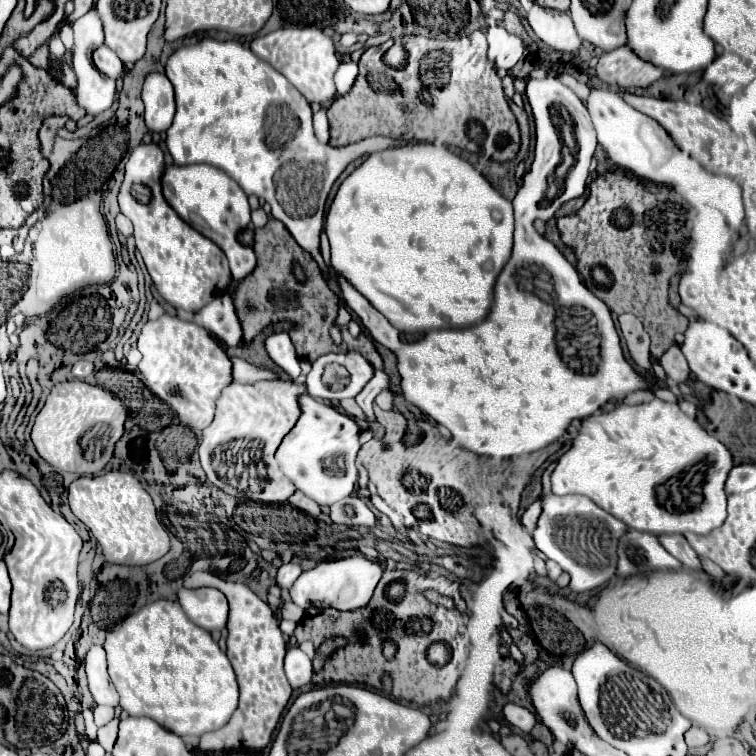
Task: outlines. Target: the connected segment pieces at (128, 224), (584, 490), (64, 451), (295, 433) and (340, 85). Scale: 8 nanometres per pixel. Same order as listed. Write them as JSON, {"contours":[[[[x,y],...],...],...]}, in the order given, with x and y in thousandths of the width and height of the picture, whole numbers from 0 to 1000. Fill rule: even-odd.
{"contours":[[[[157,282],[157,286],[152,288],[152,295],[157,310],[163,310],[163,312],[173,312],[176,310],[176,296],[168,286]]],[[[864,526],[861,532],[853,532],[853,534],[843,534],[843,537],[829,537],[829,534],[819,534],[813,537],[808,545],[792,545],[792,548],[784,548],[779,553],[774,553],[769,558],[769,566],[763,571],[763,577],[758,579],[758,587],[755,593],[739,606],[734,622],[729,624],[729,646],[731,646],[731,653],[771,653],[771,656],[779,656],[790,669],[800,672],[806,680],[821,685],[832,698],[840,698],[840,701],[851,701],[851,704],[861,704],[861,706],[903,706],[903,704],[919,704],[919,706],[938,706],[940,701],[951,698],[959,685],[962,685],[962,653],[959,653],[959,635],[964,630],[970,619],[970,606],[967,606],[967,598],[948,582],[943,579],[940,574],[935,574],[925,561],[922,556],[911,553],[909,548],[901,545],[898,534],[893,532],[880,532],[880,529],[872,529],[872,526]]],[[[107,503],[73,508],[60,537],[46,553],[41,582],[60,611],[75,624],[126,627],[139,619],[149,603],[152,585],[163,577],[168,540],[147,519]]],[[[403,521],[396,525],[398,553],[390,566],[377,577],[374,587],[366,595],[366,611],[377,630],[388,635],[393,648],[414,659],[425,669],[438,669],[446,661],[459,659],[472,640],[472,598],[475,587],[475,563],[459,548],[451,548],[443,538],[430,537],[427,532]]],[[[454,82],[446,93],[446,101],[443,101],[446,122],[459,124],[462,116],[467,114],[467,108],[470,108],[470,101],[472,101],[472,85],[470,82]]]]}

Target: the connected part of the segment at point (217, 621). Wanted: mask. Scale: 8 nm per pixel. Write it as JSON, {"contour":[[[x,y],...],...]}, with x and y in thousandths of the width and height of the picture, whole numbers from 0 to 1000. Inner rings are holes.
{"contour":[[[237,778],[237,799],[245,812],[266,831],[282,836],[295,833],[300,825],[300,791],[284,778],[247,780]]]}

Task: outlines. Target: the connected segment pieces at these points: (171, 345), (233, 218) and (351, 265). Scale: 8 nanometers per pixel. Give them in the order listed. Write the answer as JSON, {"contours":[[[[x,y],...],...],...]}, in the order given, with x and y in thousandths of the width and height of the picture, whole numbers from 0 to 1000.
{"contours":[[[[216,415],[210,423],[197,423],[189,431],[181,460],[189,468],[184,492],[192,511],[229,540],[239,561],[255,571],[274,566],[282,556],[287,524],[308,503],[308,481],[292,455],[271,434]]],[[[258,217],[258,220],[221,220],[221,228],[216,233],[216,257],[221,267],[229,272],[229,278],[253,296],[261,307],[271,310],[274,315],[282,315],[282,320],[298,331],[298,339],[303,341],[308,370],[321,370],[329,365],[332,357],[340,352],[340,339],[335,328],[319,325],[313,320],[313,307],[324,302],[332,294],[332,278],[324,254],[316,249],[313,241],[308,241],[298,228],[274,220],[274,217]]],[[[536,190],[528,196],[515,196],[504,201],[488,204],[480,217],[467,225],[448,246],[438,272],[435,283],[430,286],[430,302],[438,320],[438,352],[451,360],[462,373],[470,376],[470,381],[483,389],[485,397],[528,437],[528,439],[554,439],[554,437],[573,437],[573,434],[615,434],[634,429],[649,410],[652,402],[652,381],[655,370],[668,354],[668,349],[676,341],[679,331],[679,307],[681,307],[681,286],[679,286],[679,270],[671,265],[660,251],[655,251],[642,233],[628,225],[620,214],[602,206],[586,193],[573,190]]]]}

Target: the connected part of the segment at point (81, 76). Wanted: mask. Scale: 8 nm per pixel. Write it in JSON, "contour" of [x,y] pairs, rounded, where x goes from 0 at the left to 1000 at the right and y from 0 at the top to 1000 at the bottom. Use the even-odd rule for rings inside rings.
{"contour":[[[123,11],[95,32],[98,44],[97,93],[102,98],[102,114],[97,116],[97,122],[102,127],[102,135],[107,140],[112,140],[118,151],[131,151],[131,148],[144,146],[152,135],[152,122],[155,122],[152,106],[144,106],[136,95],[131,95],[120,77],[124,66],[138,58],[136,32],[130,19],[131,16]]]}

